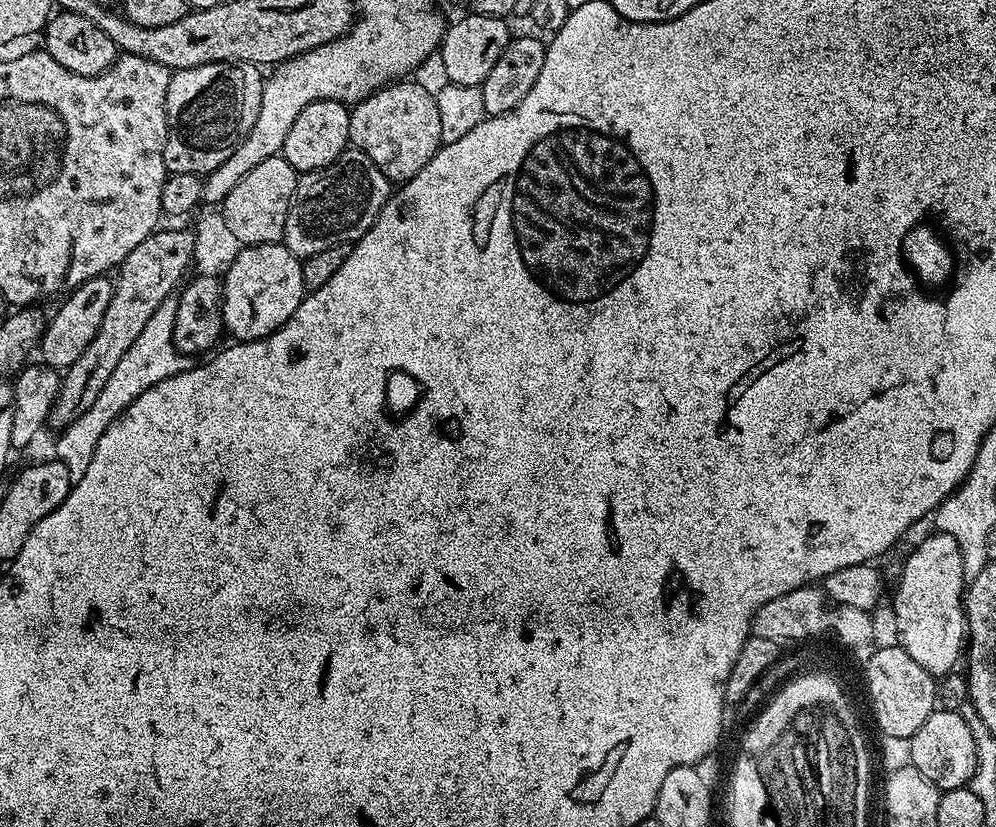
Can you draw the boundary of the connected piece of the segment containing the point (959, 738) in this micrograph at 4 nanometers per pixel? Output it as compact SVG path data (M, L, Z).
M941 707L930 714L922 726L906 742L911 767L922 774L941 792L967 788L971 785L978 766L978 750L974 746L974 734L970 734L970 726L966 726L966 718L962 718L959 710L952 712Z

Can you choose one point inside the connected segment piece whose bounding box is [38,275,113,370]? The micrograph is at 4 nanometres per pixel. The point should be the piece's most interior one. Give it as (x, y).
(72, 328)

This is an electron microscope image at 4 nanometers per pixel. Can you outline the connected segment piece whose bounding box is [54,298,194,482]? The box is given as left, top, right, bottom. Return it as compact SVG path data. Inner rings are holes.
M170 298L162 302L158 310L154 310L154 315L150 317L150 322L146 322L142 334L138 334L134 346L130 346L130 350L122 354L122 359L114 369L114 374L110 374L106 386L102 386L102 394L98 394L98 402L94 402L94 406L90 406L90 410L86 410L86 414L82 414L78 422L74 422L57 435L60 437L56 440L55 459L61 460L66 470L70 470L70 478L73 482L80 480L82 474L86 474L90 466L90 458L94 458L98 438L102 438L106 426L110 426L110 422L119 418L120 413L126 411L134 402L134 398L138 398L138 394L146 394L150 386L158 386L158 382L194 367L193 357L177 352L176 343L172 340L175 318L178 314L176 303L175 299Z

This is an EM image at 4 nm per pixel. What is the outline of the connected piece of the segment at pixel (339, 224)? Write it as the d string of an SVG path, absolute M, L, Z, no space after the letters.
M349 146L330 166L305 172L297 179L282 243L301 258L330 250L330 246L351 245L374 226L389 195L386 174L370 162L365 152Z

